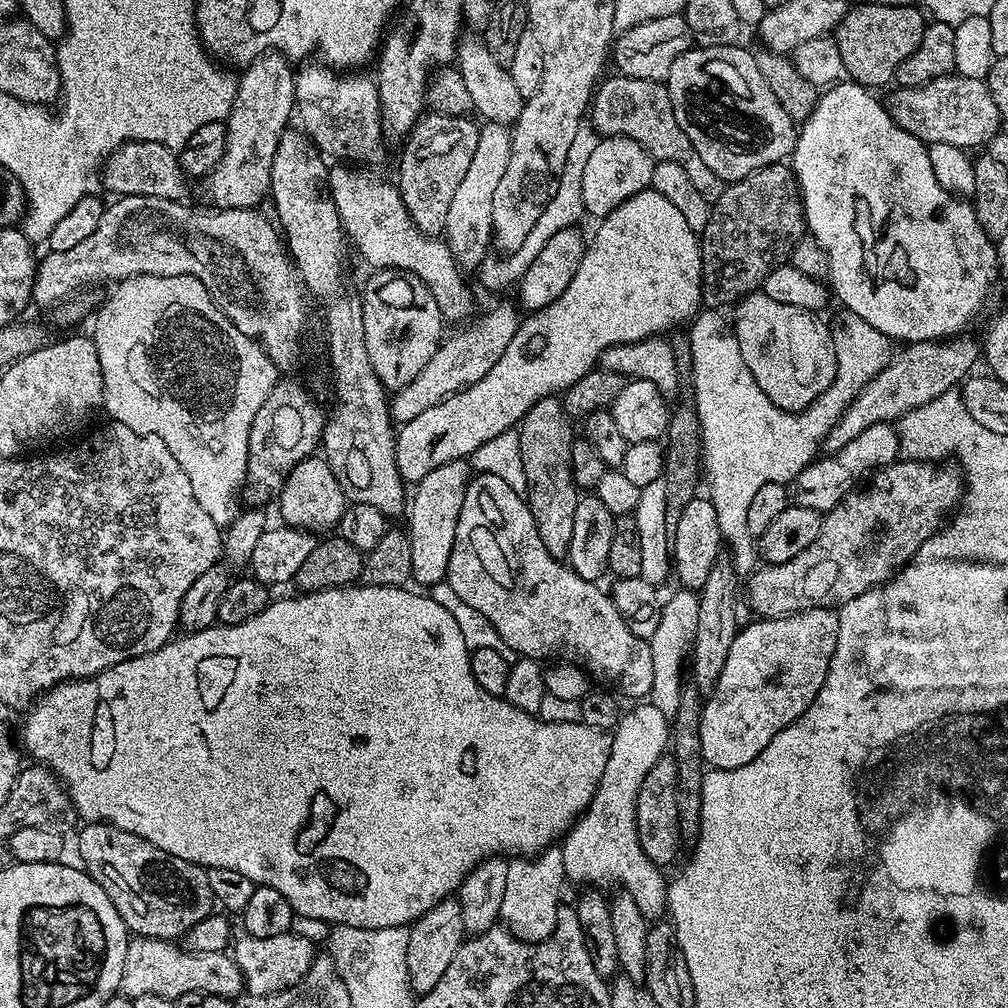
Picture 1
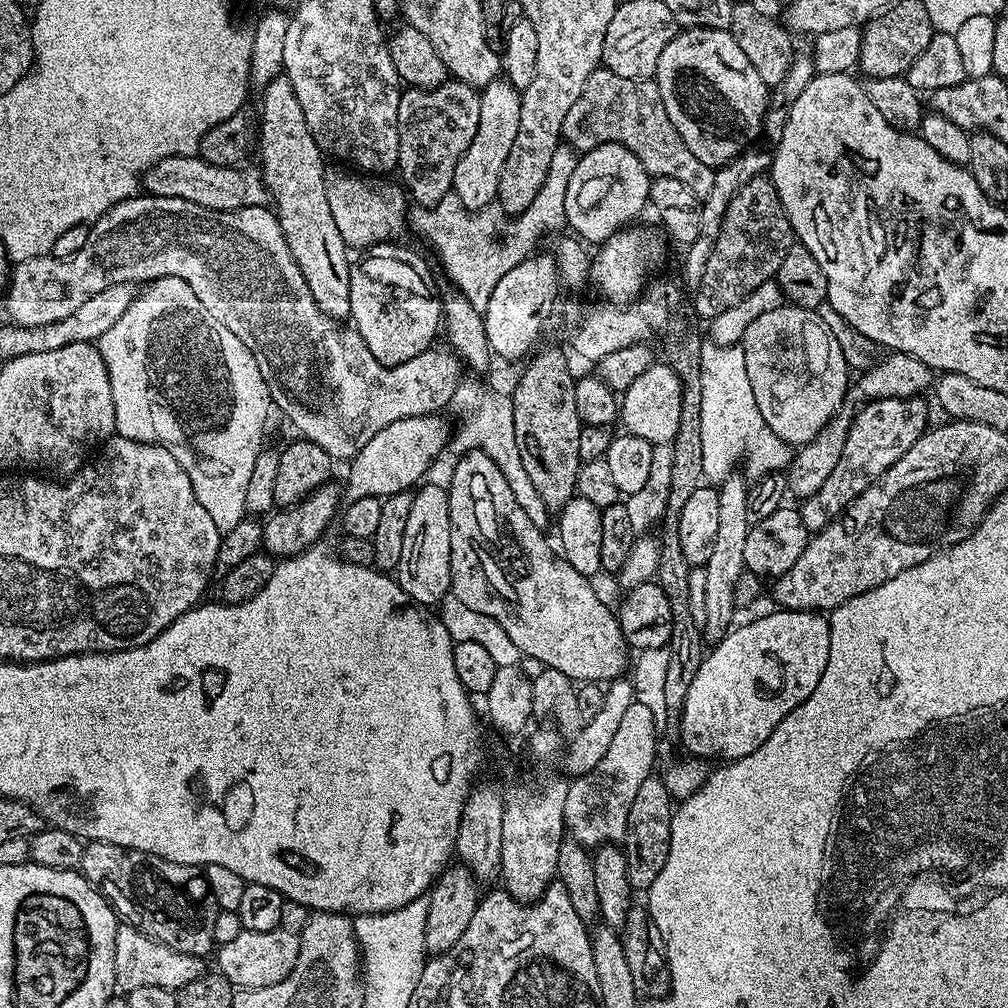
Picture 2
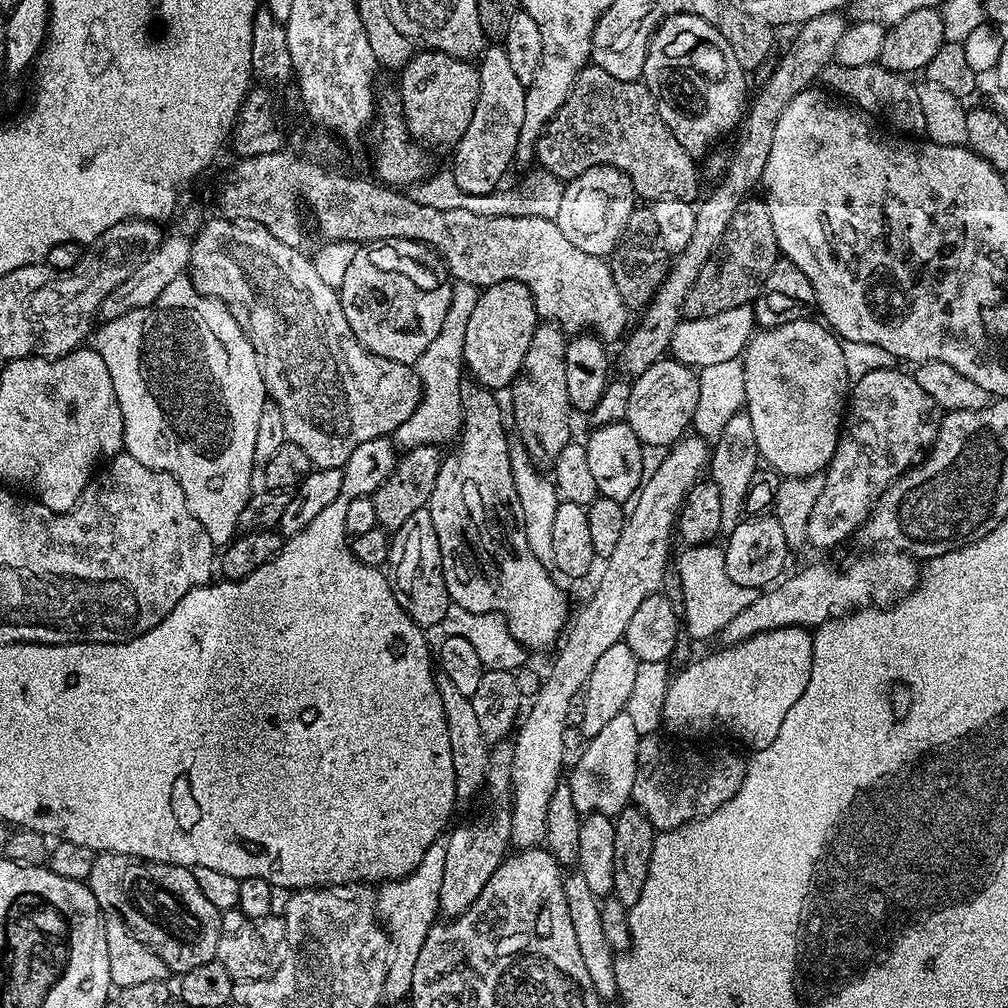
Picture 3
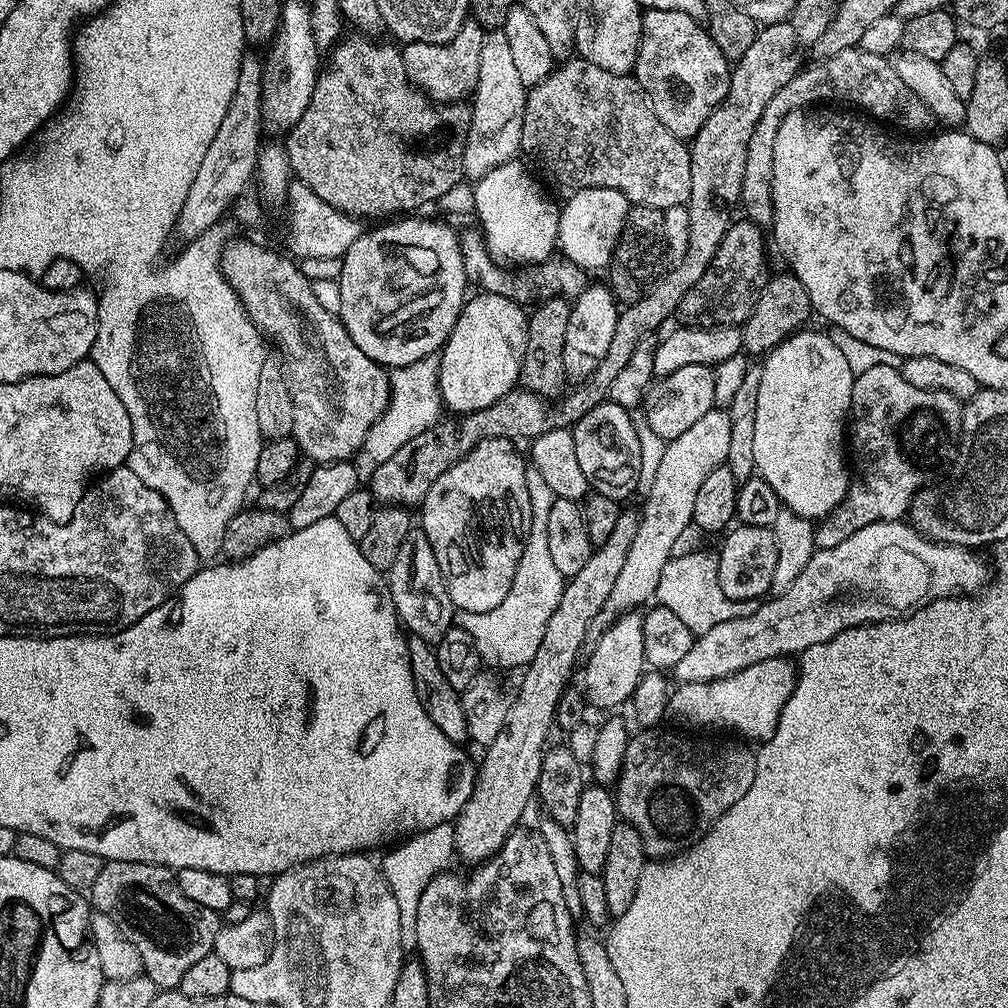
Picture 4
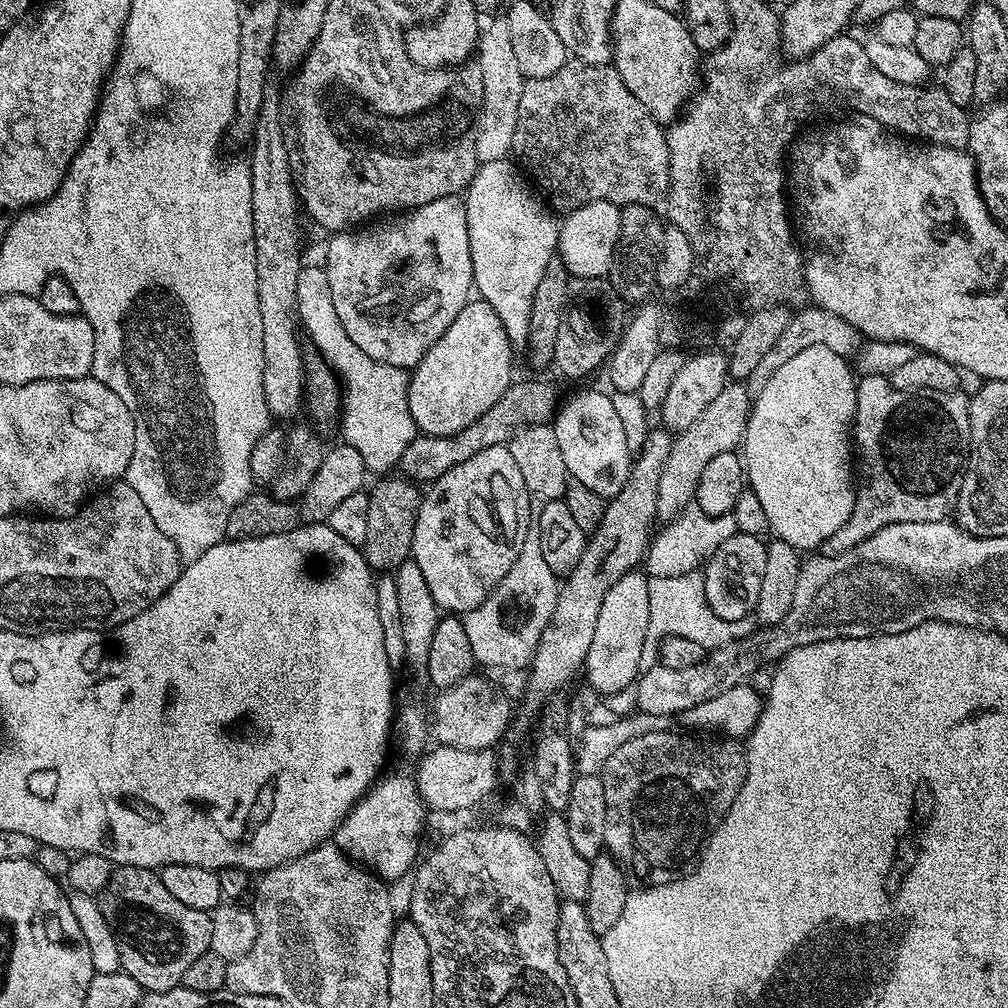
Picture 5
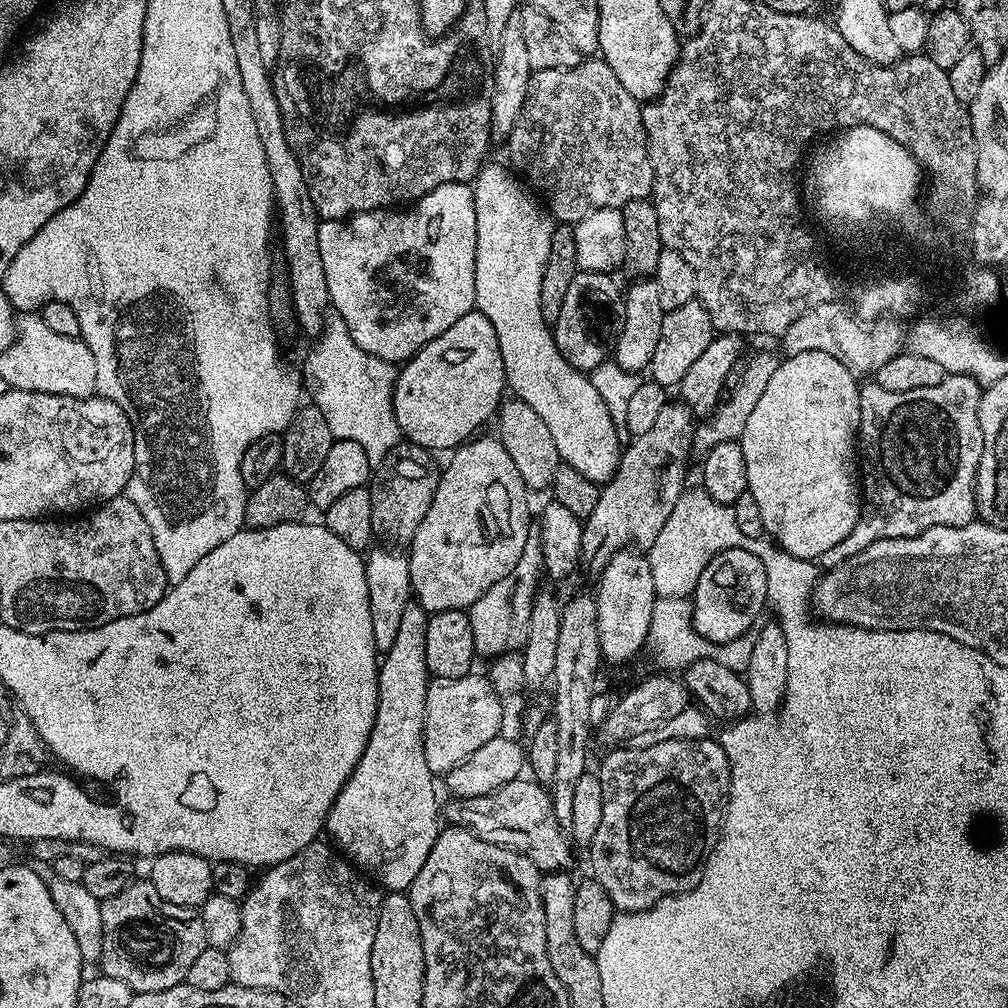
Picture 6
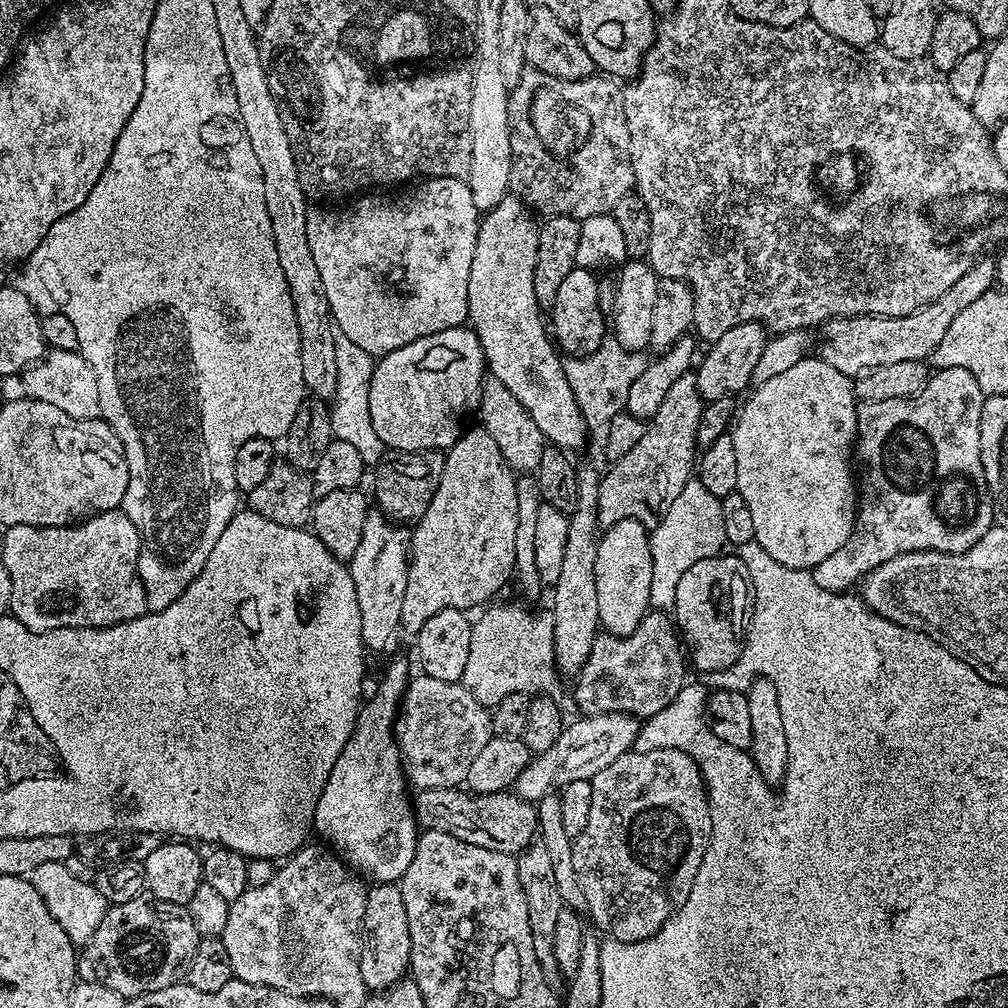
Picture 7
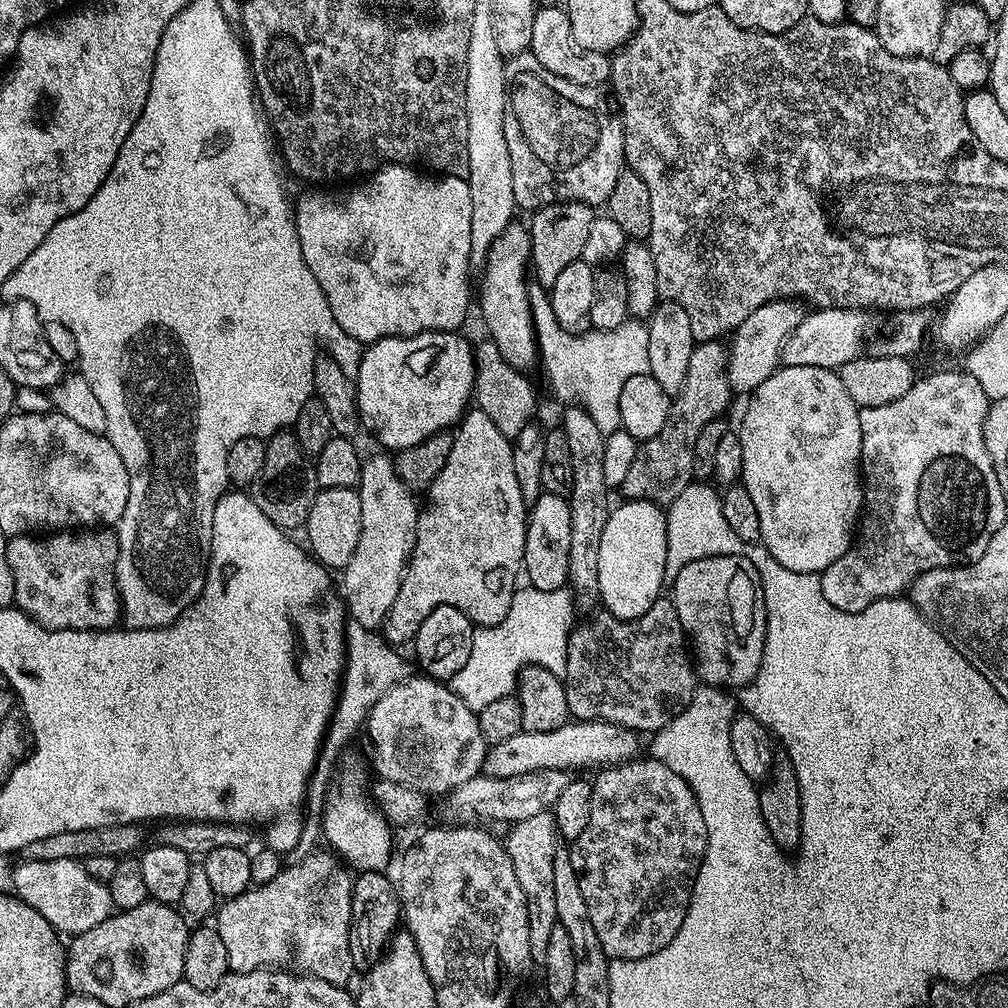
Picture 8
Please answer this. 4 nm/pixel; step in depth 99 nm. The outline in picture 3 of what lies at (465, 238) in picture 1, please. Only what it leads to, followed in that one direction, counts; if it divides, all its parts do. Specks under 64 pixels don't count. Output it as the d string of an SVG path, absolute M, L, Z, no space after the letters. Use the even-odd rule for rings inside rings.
M502 46L485 47L478 67L480 93L474 106L474 118L470 118L466 134L462 134L454 146L450 171L466 194L484 195L497 191L501 187L500 179L507 174L508 167L513 167L518 134L522 134L522 114L526 114L526 86L518 82Z

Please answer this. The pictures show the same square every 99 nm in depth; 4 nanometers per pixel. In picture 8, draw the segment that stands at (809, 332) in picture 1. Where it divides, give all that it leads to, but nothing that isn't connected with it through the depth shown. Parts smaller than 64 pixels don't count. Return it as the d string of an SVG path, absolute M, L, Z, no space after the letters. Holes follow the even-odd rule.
M818 366L777 367L749 400L738 435L742 442L742 483L758 509L760 540L786 570L825 572L851 546L864 506L860 409L846 394L840 375Z

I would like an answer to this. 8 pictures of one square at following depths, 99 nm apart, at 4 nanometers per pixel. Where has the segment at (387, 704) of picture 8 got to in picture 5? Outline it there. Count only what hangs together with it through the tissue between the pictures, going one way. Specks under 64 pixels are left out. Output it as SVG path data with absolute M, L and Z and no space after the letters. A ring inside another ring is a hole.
M473 674L437 696L436 705L430 708L430 732L437 745L475 752L497 747L512 720L512 704L490 681Z

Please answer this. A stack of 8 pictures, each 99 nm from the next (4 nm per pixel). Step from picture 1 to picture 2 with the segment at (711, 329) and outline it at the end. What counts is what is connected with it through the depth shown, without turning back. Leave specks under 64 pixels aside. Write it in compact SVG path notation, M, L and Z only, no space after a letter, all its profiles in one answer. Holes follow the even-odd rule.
M705 342L702 346L701 382L703 479L709 485L721 485L740 459L744 459L742 472L748 478L783 473L791 464L794 452L764 424L758 402L754 402L754 390L750 390L750 382L746 378L743 347L739 343Z

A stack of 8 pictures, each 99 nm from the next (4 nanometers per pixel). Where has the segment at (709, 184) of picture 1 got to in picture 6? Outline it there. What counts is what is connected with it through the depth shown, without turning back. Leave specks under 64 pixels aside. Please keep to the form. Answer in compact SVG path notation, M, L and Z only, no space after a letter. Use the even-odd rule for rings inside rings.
M584 58L581 59L578 66L574 66L573 68L533 71L532 77L530 77L526 86L526 102L522 102L522 110L518 110L518 118L514 122L510 134L506 137L506 144L508 144L508 156L512 159L513 165L511 164L511 167L523 177L527 187L543 201L548 212L560 224L575 226L582 218L594 214L594 210L602 210L603 208L621 209L626 202L647 200L652 195L654 170L648 157L648 139L646 138L644 123L642 122L641 101L632 97L626 91L626 86L622 86L622 82L618 82L614 70L610 70L610 66L603 58Z

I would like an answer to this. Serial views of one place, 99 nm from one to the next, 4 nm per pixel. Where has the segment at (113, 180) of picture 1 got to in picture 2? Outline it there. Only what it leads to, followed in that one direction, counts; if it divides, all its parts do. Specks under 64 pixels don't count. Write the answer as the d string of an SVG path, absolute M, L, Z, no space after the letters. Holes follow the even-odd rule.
M199 155L171 156L162 158L158 163L142 173L142 188L149 196L162 198L182 198L210 210L229 212L250 206L264 206L269 203L268 189L264 186L264 177L259 167L227 168L214 166L200 159Z

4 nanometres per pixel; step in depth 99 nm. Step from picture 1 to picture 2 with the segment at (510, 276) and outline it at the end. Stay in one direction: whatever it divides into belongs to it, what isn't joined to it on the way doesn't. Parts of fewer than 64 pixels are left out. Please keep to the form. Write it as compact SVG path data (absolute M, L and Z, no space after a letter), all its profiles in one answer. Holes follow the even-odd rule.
M567 146L556 148L554 158L550 160L550 170L542 182L542 190L538 190L534 202L519 212L517 218L510 218L498 202L473 212L473 209L462 206L458 196L451 192L431 206L411 205L407 225L411 231L421 232L436 247L449 278L456 283L455 291L482 310L490 302L494 286L498 286L498 282L514 270L518 262L533 255L535 248L532 247L539 242L540 235L556 232L567 225L566 189L570 187L577 159L573 149Z

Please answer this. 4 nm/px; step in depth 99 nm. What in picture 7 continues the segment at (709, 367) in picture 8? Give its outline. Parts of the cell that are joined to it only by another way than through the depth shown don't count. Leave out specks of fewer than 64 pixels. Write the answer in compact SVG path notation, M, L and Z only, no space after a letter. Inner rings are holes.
M695 375L679 376L674 386L670 386L665 401L651 417L638 446L620 456L613 463L616 465L605 476L603 473L599 481L596 511L605 529L613 528L623 520L641 520L648 526L653 523L652 512L656 518L661 518L670 510L688 480L693 479L697 467L696 435L705 405Z

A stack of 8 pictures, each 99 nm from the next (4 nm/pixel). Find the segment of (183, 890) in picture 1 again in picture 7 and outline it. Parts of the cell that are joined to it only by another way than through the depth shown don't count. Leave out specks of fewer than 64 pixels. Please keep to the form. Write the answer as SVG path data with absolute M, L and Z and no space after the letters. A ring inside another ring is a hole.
M145 894L138 898L130 898L130 902L109 907L102 918L102 926L94 930L92 941L83 945L76 961L76 970L79 979L85 984L106 986L125 998L141 996L147 992L162 990L171 984L181 983L185 979L201 939L198 930L194 930L194 922L185 905L162 902L151 894Z

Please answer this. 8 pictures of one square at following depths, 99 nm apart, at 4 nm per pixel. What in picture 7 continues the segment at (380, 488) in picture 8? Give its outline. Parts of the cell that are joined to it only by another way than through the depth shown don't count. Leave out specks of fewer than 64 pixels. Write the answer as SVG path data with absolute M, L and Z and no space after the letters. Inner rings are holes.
M379 510L369 511L366 526L362 528L362 542L347 561L354 578L354 594L358 594L358 610L362 613L362 642L369 653L380 652L401 631L402 598L406 598L406 582L410 563L410 532L405 525L391 520Z

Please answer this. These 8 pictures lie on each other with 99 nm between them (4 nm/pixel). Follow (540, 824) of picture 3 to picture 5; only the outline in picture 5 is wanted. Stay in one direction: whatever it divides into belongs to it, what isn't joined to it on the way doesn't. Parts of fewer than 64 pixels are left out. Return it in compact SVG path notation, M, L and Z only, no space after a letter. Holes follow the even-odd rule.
M729 382L724 385L722 394L706 406L706 411L691 426L679 429L675 433L672 449L660 471L658 478L658 510L657 517L669 522L696 499L698 478L702 469L717 454L736 452L743 445L744 431L748 425L748 416L752 412L754 397L747 392L744 382Z

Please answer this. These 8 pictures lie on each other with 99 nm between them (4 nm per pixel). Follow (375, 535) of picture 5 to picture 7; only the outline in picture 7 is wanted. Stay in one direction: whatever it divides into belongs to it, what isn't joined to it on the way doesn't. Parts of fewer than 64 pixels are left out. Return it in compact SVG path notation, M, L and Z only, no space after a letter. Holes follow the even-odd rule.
M385 451L379 464L375 465L376 500L379 511L391 520L405 526L415 525L417 520L426 514L426 506L430 506L430 498L434 498L434 490L438 490L438 482L442 482L444 469L443 451L434 452L398 452Z

